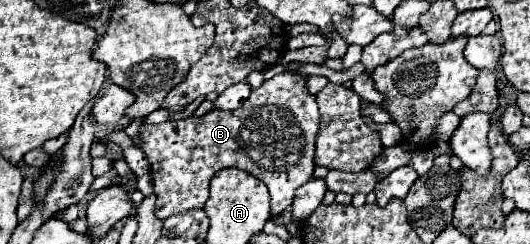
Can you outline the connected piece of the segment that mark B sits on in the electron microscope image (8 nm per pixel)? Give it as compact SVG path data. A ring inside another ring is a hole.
M285 70L271 80L265 80L237 110L213 108L199 118L189 116L183 120L167 120L163 124L141 124L137 134L139 142L133 142L133 146L137 146L149 160L149 170L157 194L157 216L163 220L191 208L203 208L209 198L209 180L215 172L229 166L241 168L263 180L271 194L271 214L281 214L287 206L291 206L295 190L313 178L317 130L319 110L315 96L307 90L307 76L295 70Z

